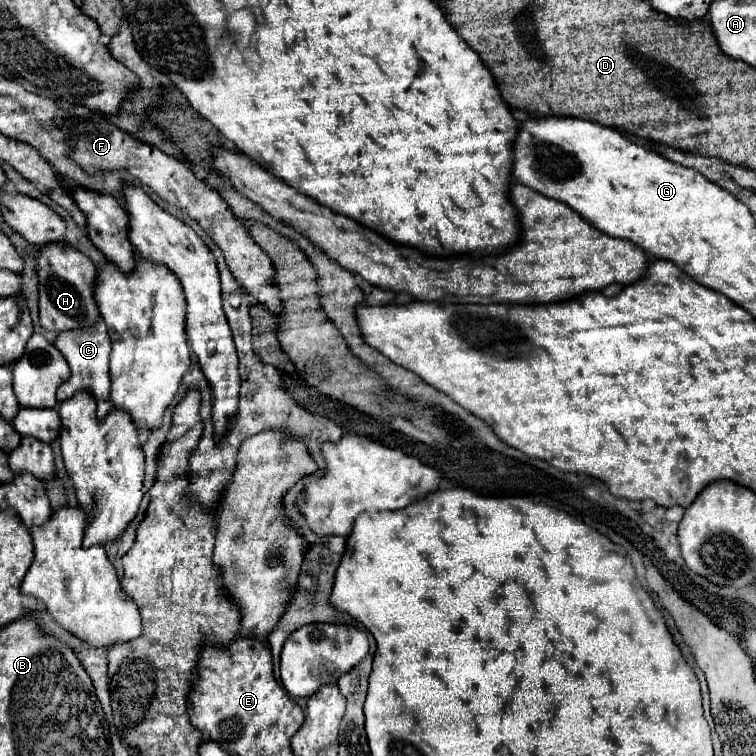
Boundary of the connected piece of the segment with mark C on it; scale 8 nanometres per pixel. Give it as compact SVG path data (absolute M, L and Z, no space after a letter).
M101 319L93 327L87 327L87 329L77 329L77 331L71 329L71 331L57 333L55 347L61 351L61 355L67 359L67 363L71 367L71 377L63 383L63 387L57 389L57 401L65 401L65 399L73 397L77 391L87 389L97 399L97 413L103 419L111 409L111 401L109 401L109 389L111 389L111 379L109 379L111 339L109 339L109 333L107 333L107 325L103 325L103 319Z

